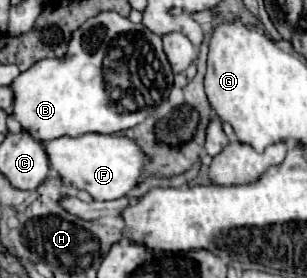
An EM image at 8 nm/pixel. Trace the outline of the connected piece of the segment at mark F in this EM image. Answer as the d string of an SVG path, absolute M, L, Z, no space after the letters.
M84 134L78 138L58 138L46 144L50 154L50 166L60 174L64 186L82 188L92 194L94 200L118 200L124 198L144 174L144 166L150 160L136 140L120 134Z

